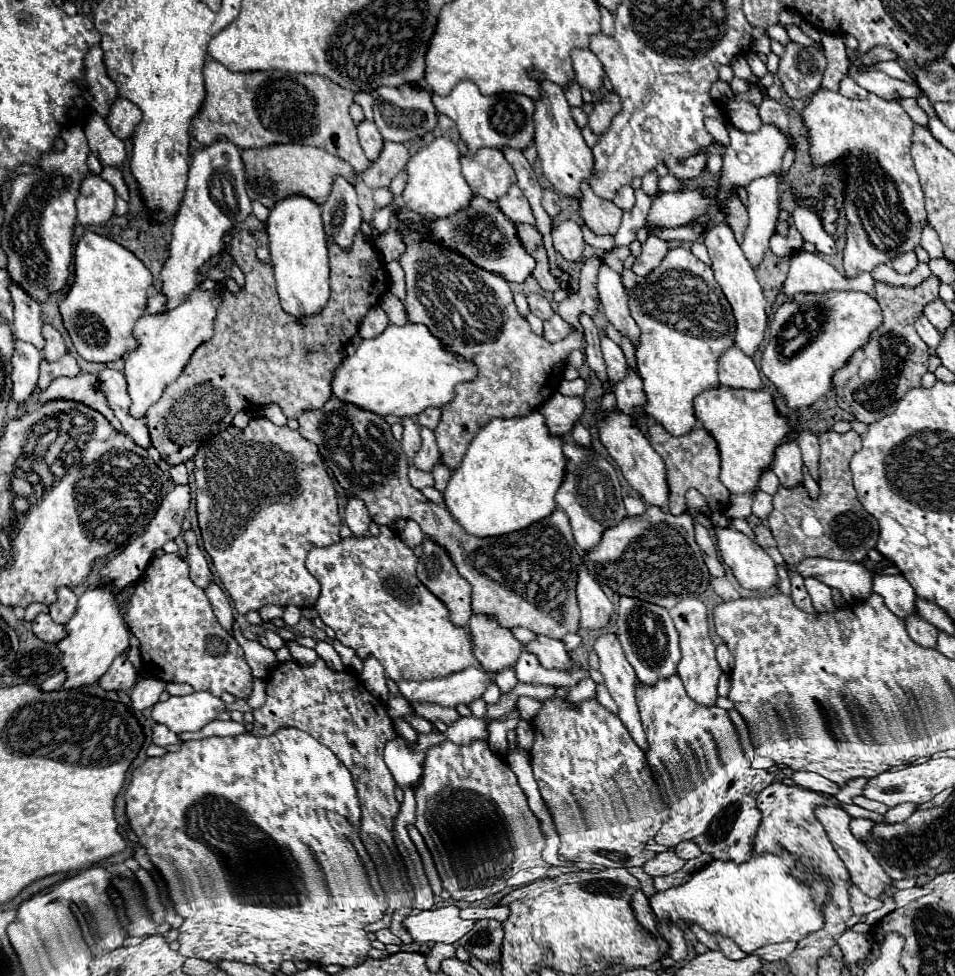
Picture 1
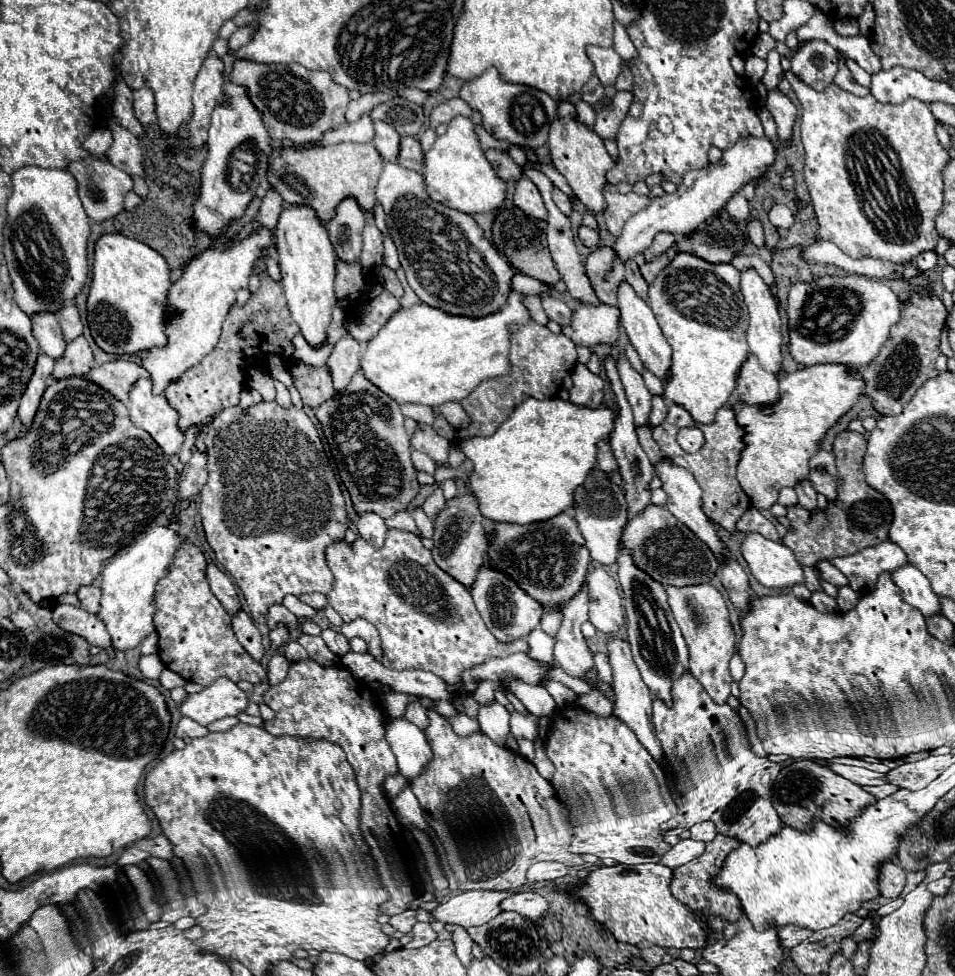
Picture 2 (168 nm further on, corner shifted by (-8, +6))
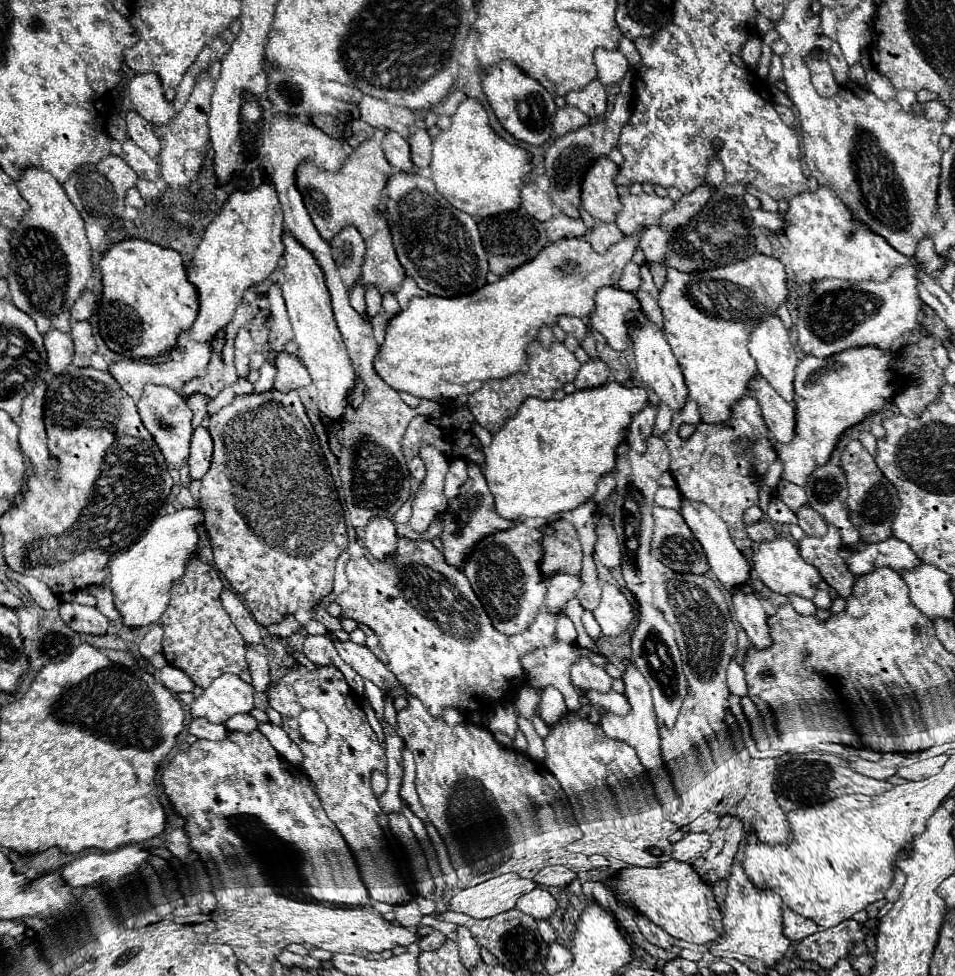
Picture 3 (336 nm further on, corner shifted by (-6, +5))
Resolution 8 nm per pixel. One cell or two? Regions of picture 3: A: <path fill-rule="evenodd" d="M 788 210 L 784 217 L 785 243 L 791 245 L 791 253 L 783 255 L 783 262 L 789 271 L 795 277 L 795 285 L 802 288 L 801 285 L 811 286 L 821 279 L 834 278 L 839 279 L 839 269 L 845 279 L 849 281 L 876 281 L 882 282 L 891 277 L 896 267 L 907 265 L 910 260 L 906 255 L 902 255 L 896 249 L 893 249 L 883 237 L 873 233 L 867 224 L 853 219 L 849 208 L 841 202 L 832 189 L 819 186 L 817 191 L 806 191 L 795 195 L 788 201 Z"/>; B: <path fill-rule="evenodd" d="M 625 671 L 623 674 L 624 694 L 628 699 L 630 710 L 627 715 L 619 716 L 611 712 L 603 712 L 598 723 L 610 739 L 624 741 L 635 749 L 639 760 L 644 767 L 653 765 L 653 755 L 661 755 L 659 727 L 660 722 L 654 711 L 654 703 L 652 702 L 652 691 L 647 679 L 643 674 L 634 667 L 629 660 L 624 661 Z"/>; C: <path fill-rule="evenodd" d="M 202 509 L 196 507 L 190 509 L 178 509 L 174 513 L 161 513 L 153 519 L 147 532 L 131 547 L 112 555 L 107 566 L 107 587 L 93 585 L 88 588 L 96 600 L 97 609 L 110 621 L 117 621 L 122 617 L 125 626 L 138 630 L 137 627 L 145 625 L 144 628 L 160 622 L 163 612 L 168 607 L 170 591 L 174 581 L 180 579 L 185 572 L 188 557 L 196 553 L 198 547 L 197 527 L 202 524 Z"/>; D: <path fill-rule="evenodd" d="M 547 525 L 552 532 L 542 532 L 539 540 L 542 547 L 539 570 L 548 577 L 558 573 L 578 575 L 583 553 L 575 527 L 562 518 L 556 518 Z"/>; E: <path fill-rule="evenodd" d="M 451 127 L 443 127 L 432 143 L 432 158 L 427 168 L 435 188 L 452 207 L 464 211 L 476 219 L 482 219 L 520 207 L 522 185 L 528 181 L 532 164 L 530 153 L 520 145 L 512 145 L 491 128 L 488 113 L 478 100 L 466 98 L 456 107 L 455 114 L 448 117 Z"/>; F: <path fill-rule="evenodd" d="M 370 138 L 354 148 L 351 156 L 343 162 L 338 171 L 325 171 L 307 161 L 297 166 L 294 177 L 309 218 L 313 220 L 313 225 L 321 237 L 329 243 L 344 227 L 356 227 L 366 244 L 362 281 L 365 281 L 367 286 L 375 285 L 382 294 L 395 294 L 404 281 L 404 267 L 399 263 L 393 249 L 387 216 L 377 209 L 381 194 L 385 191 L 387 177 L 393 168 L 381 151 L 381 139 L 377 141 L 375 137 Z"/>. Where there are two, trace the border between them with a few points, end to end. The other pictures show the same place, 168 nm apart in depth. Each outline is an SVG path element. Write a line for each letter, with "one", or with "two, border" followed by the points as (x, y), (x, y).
A: one
B: one
C: two, border (107, 585), (112, 594), (113, 604), (122, 616)
D: one
E: one
F: one

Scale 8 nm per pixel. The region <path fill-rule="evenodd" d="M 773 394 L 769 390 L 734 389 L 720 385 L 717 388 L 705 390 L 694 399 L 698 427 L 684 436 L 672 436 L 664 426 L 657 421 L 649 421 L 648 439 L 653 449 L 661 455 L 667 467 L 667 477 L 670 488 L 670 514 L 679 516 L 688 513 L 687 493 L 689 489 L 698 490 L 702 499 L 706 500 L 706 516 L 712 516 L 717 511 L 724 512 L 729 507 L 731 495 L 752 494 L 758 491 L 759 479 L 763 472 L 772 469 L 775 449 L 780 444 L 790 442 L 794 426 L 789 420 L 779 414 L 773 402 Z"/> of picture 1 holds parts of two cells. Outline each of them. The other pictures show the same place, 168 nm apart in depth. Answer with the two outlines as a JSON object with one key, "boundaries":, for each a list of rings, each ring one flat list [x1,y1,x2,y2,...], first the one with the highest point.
{"boundaries":[[[722,385,705,390,694,399,699,426,705,428,718,444,720,480,731,495,755,495,761,475,772,469,775,449,790,442,794,426,779,414,773,400,769,390,734,389]],[[649,421,648,439,653,449,661,455,667,467,667,477,670,488,670,514,679,516,688,513,687,493,689,489,698,490,702,499,706,500,706,516,712,516,717,511,724,512,729,507,730,492,721,483,721,459,715,438,698,426,684,436,672,436,664,426,657,421]]]}

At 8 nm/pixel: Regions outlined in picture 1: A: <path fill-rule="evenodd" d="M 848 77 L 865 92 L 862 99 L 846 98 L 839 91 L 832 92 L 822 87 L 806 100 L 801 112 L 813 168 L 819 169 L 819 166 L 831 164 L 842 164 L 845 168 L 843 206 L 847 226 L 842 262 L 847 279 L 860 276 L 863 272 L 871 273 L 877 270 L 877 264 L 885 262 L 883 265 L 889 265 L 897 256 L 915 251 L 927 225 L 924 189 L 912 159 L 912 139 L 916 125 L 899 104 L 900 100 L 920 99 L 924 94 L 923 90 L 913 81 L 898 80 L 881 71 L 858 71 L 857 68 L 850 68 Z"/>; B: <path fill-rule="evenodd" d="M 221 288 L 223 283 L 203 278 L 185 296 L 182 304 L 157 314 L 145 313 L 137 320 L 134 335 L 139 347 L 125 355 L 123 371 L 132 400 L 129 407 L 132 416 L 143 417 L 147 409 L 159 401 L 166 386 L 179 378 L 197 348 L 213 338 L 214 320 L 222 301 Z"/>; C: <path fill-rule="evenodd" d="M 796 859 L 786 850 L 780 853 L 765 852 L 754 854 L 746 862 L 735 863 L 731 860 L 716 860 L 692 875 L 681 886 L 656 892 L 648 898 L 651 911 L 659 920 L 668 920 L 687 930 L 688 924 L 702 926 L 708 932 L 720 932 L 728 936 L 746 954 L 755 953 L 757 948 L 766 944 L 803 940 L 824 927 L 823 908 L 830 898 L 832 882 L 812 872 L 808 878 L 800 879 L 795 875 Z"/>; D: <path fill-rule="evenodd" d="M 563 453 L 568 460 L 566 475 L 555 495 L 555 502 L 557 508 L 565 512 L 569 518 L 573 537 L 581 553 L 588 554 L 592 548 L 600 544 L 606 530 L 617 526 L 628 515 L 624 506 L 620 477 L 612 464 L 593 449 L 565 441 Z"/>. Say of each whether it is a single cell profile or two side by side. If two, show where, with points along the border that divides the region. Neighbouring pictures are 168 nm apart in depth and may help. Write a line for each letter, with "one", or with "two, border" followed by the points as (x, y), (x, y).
A: two, border (865, 94), (870, 92), (882, 99), (898, 101)
B: one
C: one
D: one

